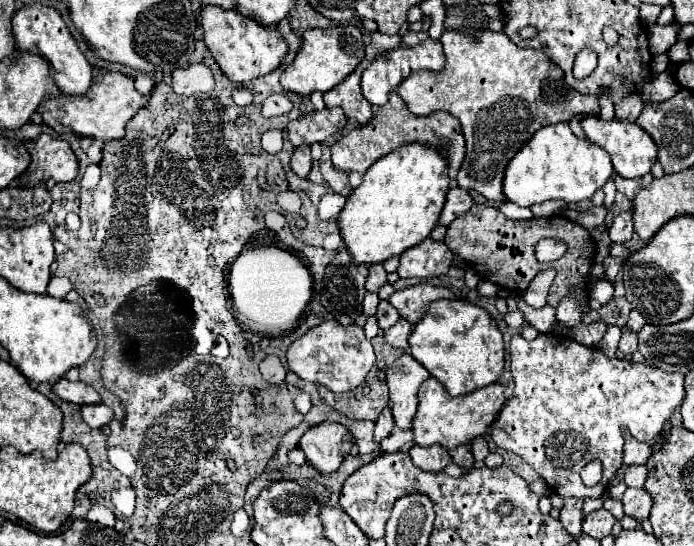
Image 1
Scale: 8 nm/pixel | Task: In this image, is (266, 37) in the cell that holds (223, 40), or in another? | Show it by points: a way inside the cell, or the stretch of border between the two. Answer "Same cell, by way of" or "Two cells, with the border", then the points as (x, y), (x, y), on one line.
Same cell, by way of (223, 47), (252, 57)

